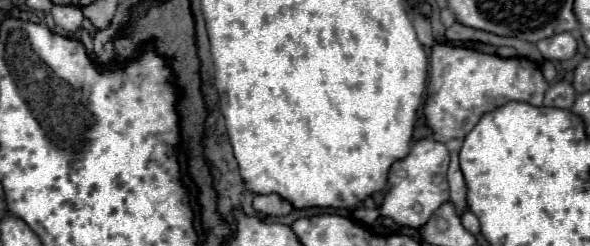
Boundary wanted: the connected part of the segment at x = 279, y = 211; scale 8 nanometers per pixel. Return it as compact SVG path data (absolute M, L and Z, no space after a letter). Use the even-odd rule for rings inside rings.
M271 193L271 195L255 195L253 209L269 217L283 217L293 209L293 205L283 197L279 197L277 193Z

